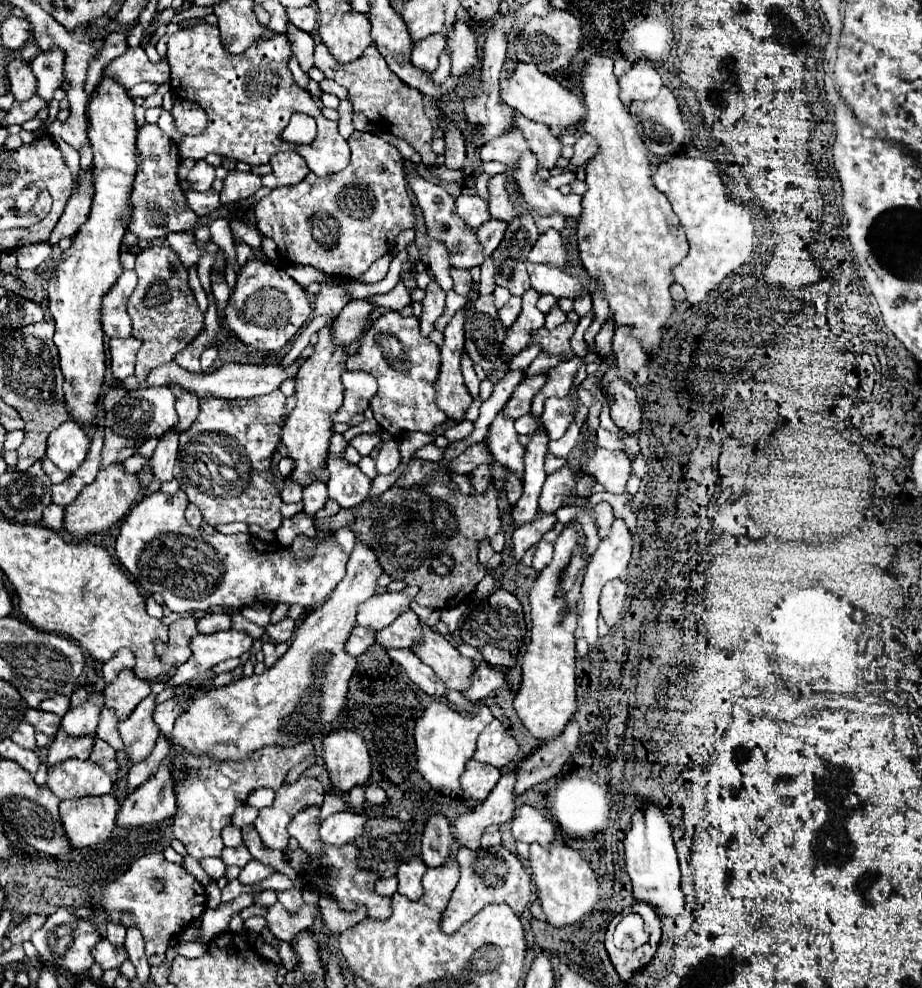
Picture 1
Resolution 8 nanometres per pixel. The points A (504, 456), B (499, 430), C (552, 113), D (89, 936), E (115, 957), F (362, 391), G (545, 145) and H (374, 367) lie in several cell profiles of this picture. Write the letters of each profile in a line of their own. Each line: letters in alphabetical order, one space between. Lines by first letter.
A B
C
D
E
F
G
H

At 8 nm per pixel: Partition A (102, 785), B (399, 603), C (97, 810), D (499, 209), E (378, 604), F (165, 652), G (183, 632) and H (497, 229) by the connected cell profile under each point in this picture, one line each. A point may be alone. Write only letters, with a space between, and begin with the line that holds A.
A
B E
C
D
F G
H

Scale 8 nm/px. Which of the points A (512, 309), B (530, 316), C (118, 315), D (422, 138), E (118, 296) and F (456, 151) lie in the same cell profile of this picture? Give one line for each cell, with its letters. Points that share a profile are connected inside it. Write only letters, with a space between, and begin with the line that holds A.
A
B
C E
D
F

